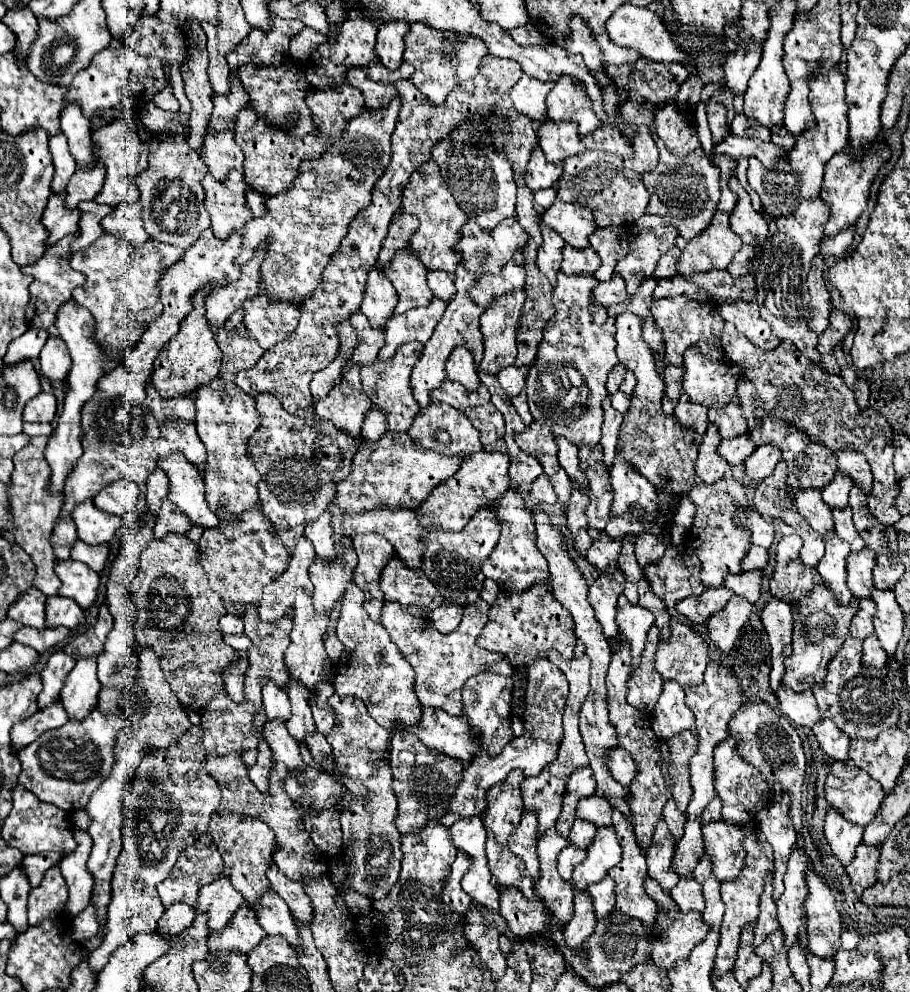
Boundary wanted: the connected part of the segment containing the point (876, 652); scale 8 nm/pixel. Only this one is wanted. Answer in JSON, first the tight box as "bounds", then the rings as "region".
{"bounds":[862,635,888,669],"region":[[[870,635],[870,637],[864,639],[862,663],[864,663],[864,667],[876,667],[876,669],[884,669],[886,667],[888,657],[884,655],[884,649],[880,647],[880,641],[876,639],[876,635]]]}

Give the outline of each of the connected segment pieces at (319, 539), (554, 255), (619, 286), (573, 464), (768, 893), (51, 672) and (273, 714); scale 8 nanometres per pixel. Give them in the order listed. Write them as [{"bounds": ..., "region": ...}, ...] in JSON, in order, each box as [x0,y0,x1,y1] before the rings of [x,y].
[{"bounds":[306,511,336,565],"region":[[[326,511],[326,515],[320,515],[316,521],[306,523],[306,537],[312,541],[314,549],[316,549],[316,557],[320,557],[324,561],[324,565],[332,563],[336,559],[336,551],[332,545],[332,523],[330,523],[330,513]]]},{"bounds":[536,225,564,287],"region":[[[542,225],[542,247],[538,249],[538,259],[536,265],[538,269],[548,277],[550,285],[556,287],[556,275],[562,263],[562,249],[564,249],[564,241],[560,239],[560,235],[556,235],[552,229]]]},{"bounds":[592,275,628,307],"region":[[[612,275],[610,281],[600,283],[592,291],[592,303],[600,303],[600,307],[610,307],[612,303],[624,303],[628,295],[624,291],[624,281],[620,275]]]},{"bounds":[554,437,588,491],"region":[[[554,437],[554,439],[558,443],[558,463],[568,473],[570,483],[574,483],[574,487],[580,487],[580,491],[586,491],[588,481],[586,481],[586,475],[582,473],[582,469],[578,465],[578,447],[574,447],[574,443],[570,443],[564,437]]]},{"bounds":[754,873,778,947],"region":[[[770,873],[764,893],[760,897],[760,915],[754,927],[754,947],[758,947],[766,939],[766,935],[770,935],[776,929],[778,929],[778,923],[776,923],[776,905],[772,901],[772,873]]]},{"bounds":[38,651,74,709],"region":[[[56,651],[50,659],[46,669],[42,671],[42,683],[44,689],[38,695],[38,709],[40,707],[48,707],[52,703],[56,703],[60,699],[60,691],[64,687],[64,679],[68,677],[68,673],[74,667],[74,659],[68,657],[64,651]]]},{"bounds":[262,683,290,721],"region":[[[266,683],[262,689],[262,699],[264,699],[264,711],[268,719],[282,719],[288,721],[290,715],[290,703],[288,703],[288,693],[274,683]]]}]

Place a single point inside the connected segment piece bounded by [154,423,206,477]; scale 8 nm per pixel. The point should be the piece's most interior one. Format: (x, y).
(180, 438)

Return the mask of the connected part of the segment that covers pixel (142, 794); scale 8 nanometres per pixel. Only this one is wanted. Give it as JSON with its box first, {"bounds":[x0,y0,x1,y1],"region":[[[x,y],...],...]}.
{"bounds":[90,727,220,973],"region":[[[192,727],[184,735],[180,735],[174,745],[152,751],[146,759],[142,759],[136,777],[132,781],[132,797],[126,801],[126,821],[124,821],[124,849],[118,857],[118,867],[114,871],[112,879],[112,901],[108,905],[108,923],[106,933],[100,943],[90,953],[90,967],[94,973],[100,973],[106,965],[110,955],[124,945],[128,939],[132,939],[138,933],[154,933],[158,927],[158,919],[164,913],[164,907],[160,903],[156,885],[168,877],[168,871],[174,867],[180,853],[196,841],[198,835],[208,831],[208,823],[212,813],[220,807],[220,787],[212,775],[206,771],[206,751],[202,747],[202,729]]]}

